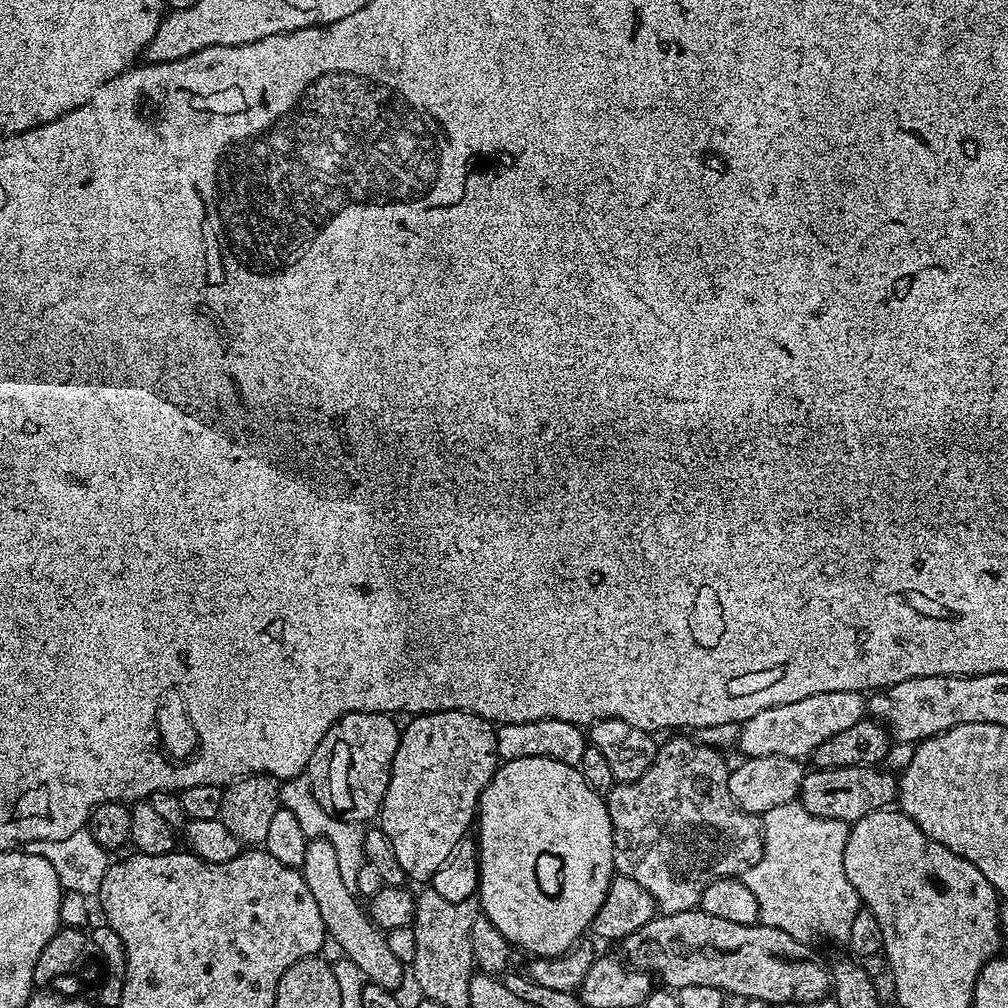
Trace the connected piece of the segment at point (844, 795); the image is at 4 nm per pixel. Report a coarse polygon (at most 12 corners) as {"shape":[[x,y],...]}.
{"shape":[[880,766],[805,771],[798,803],[849,826],[898,800]]}

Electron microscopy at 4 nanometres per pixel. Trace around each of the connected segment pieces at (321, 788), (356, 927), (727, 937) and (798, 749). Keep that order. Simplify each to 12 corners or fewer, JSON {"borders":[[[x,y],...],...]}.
{"borders":[[[348,712],[306,769],[326,814],[379,817],[401,729]],[[330,842],[298,868],[324,931],[367,983],[398,989],[406,965],[353,889]],[[696,908],[622,941],[672,990],[818,1002],[831,971],[774,926]],[[858,692],[758,710],[739,725],[745,757],[811,757],[865,719]]]}

